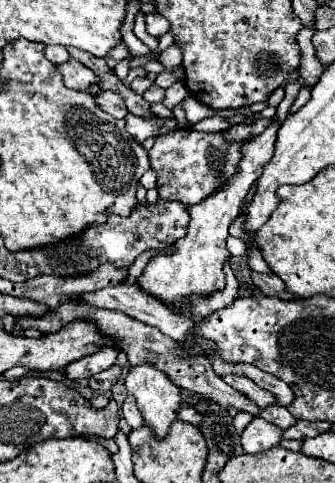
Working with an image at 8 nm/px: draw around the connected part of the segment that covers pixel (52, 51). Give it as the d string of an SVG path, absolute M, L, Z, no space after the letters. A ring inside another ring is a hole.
M49 45L49 47L45 49L45 57L47 57L49 61L53 61L55 65L61 65L61 63L65 63L65 61L69 59L69 53L67 53L67 49L61 47L61 45Z

